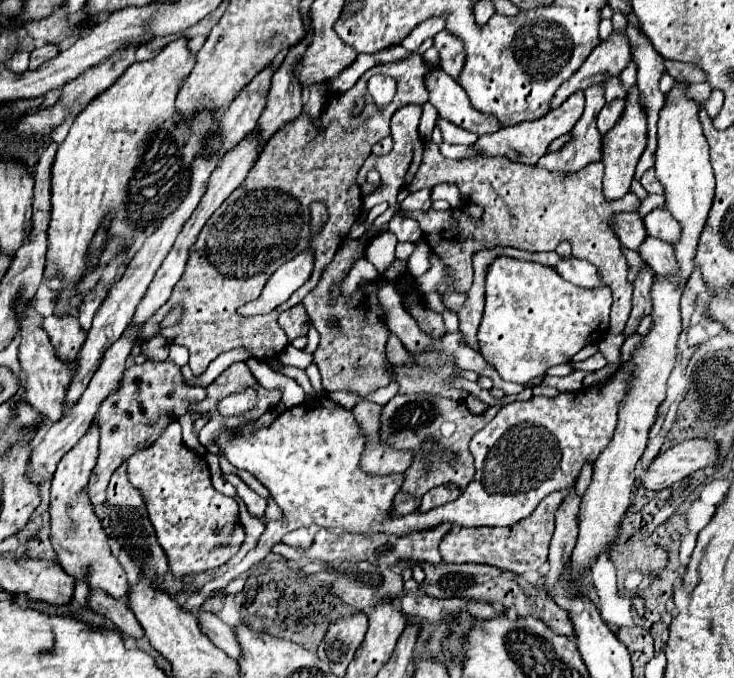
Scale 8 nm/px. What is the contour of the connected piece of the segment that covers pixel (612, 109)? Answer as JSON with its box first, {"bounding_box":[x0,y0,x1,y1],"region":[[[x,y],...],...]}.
{"bounding_box":[598,99,625,135],"region":[[[614,99],[610,103],[606,103],[606,107],[600,111],[598,115],[598,131],[602,135],[608,133],[616,124],[624,110],[625,102],[622,99]]]}

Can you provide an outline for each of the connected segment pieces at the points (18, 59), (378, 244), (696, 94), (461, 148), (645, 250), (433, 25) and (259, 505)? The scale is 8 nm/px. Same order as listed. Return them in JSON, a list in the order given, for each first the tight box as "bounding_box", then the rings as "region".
[{"bounding_box":[6,51,30,73],"region":[[[22,51],[22,53],[14,53],[10,57],[10,61],[6,63],[8,69],[12,69],[14,73],[24,73],[28,69],[28,59],[30,59],[30,53],[28,51]]]},{"bounding_box":[366,231,398,273],"region":[[[382,231],[380,235],[372,237],[366,245],[366,259],[378,269],[378,273],[384,273],[390,263],[396,259],[394,247],[398,244],[396,235],[392,231]]]},{"bounding_box":[692,83,712,101],"region":[[[694,83],[692,85],[692,99],[698,99],[698,101],[706,101],[712,93],[712,87],[708,83]]]},{"bounding_box":[440,142,480,160],"region":[[[443,142],[440,146],[440,152],[444,157],[461,160],[469,157],[474,157],[480,155],[480,151],[474,149],[472,145],[465,146],[465,145],[452,145]]]},{"bounding_box":[640,237,680,277],"region":[[[648,237],[642,247],[640,247],[640,253],[644,257],[644,261],[648,261],[648,265],[658,273],[658,275],[664,275],[664,277],[670,277],[670,275],[678,275],[680,271],[680,265],[676,261],[676,255],[674,255],[674,247],[670,243],[664,243],[660,239],[654,239],[654,237]]]},{"bounding_box":[402,19,444,51],"region":[[[426,19],[424,23],[420,23],[402,43],[402,47],[406,47],[408,51],[416,51],[418,45],[424,41],[424,39],[430,39],[434,37],[436,33],[440,33],[444,29],[444,19]]]},{"bounding_box":[224,475,266,521],"region":[[[224,475],[226,481],[230,481],[236,489],[238,489],[238,495],[242,497],[242,501],[248,505],[248,511],[256,517],[260,517],[262,521],[266,521],[264,517],[264,511],[266,511],[266,499],[262,499],[254,489],[250,489],[238,475]]]}]

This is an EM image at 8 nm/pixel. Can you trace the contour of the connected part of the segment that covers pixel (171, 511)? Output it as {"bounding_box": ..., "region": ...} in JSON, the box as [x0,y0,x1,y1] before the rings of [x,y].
{"bounding_box":[128,421,244,577],"region":[[[172,421],[154,445],[136,451],[128,459],[128,479],[146,499],[150,521],[158,543],[168,555],[170,573],[174,577],[198,575],[206,569],[214,569],[236,555],[244,543],[236,499],[212,487],[206,459],[184,445],[178,421]]]}

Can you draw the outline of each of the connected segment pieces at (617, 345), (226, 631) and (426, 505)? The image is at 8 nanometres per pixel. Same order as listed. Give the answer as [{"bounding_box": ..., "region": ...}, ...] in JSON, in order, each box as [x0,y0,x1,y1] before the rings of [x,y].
[{"bounding_box":[599,334,625,365],"region":[[[608,334],[599,344],[599,351],[606,358],[608,365],[616,364],[619,362],[620,349],[625,340],[624,335]]]},{"bounding_box":[200,613,242,659],"region":[[[200,613],[200,629],[226,655],[230,655],[234,659],[242,655],[234,629],[230,629],[226,623],[222,623],[214,613]]]},{"bounding_box":[420,483,460,513],"region":[[[452,483],[432,487],[430,491],[424,493],[422,503],[420,503],[420,511],[422,511],[422,513],[428,513],[428,511],[432,511],[434,507],[440,507],[440,505],[446,505],[446,503],[454,501],[458,495],[460,495],[460,489],[458,489],[456,485],[452,485]]]}]

